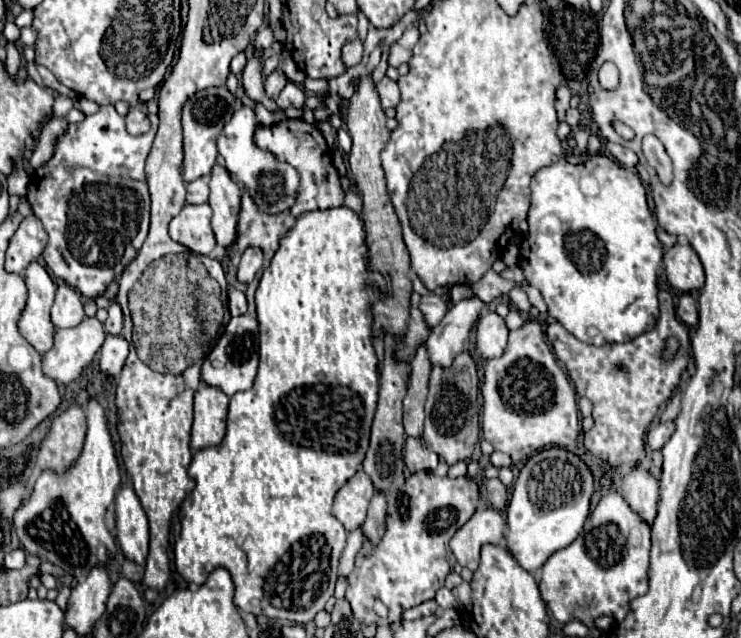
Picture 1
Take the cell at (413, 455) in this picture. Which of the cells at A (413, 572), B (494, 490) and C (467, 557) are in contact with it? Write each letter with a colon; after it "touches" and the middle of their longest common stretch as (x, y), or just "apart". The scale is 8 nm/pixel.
A: touches (420, 471)
B: apart
C: apart

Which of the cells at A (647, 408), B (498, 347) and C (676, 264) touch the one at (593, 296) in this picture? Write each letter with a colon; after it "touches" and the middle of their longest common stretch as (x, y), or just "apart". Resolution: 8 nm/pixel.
A: touches (610, 342)
B: apart
C: touches (662, 258)

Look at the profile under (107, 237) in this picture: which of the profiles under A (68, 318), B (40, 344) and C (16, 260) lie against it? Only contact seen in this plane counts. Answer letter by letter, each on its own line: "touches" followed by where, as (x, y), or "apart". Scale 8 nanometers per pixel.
A: touches (71, 287)
B: touches (48, 270)
C: touches (43, 228)

